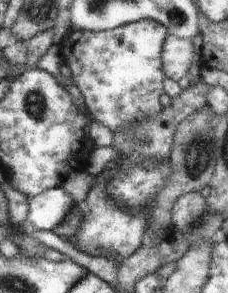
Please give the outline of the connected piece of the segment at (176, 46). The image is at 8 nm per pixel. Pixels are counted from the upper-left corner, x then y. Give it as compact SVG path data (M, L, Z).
M168 34L162 54L166 78L178 81L188 73L188 69L192 65L192 55L194 55L192 40Z

